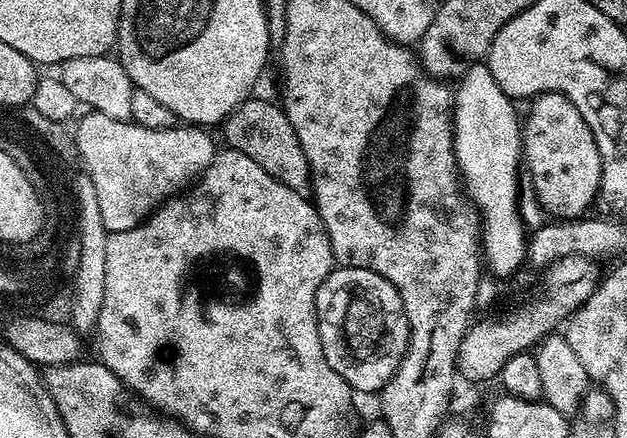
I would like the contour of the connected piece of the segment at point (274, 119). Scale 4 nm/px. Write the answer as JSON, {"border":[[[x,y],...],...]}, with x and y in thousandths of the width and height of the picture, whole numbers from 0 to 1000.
{"border":[[[402,219],[372,253],[352,283],[356,315],[367,340],[391,347],[404,374],[423,384],[435,411],[451,416],[455,429],[488,445],[496,434],[496,386],[493,365],[486,365],[486,347],[480,338],[480,320],[474,320],[474,301],[467,301],[467,283],[455,265],[450,240],[424,233],[419,224]]]}

